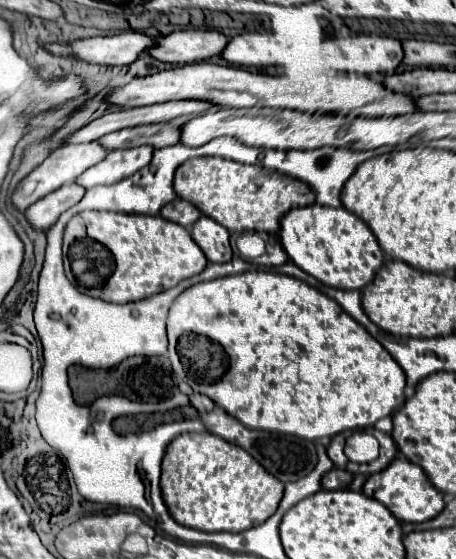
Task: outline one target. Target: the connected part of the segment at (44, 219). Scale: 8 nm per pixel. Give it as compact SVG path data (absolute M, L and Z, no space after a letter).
M74 183L62 185L54 193L46 195L44 199L30 205L24 213L26 221L38 231L48 231L58 221L60 213L64 213L66 209L76 205L84 197L84 193L86 193L86 189L82 189L80 185L74 185Z

